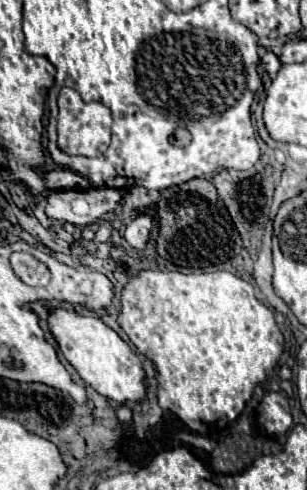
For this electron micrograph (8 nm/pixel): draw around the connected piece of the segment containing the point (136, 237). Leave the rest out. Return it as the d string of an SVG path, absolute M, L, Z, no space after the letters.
M141 212L125 226L123 238L127 240L129 246L137 250L145 250L149 238L151 238L151 228L153 228L153 216L149 212Z

